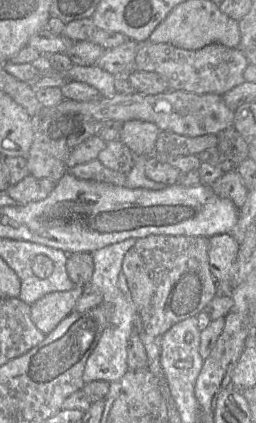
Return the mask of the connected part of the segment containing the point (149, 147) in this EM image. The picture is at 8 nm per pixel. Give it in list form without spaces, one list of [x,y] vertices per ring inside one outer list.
[[[130,120],[123,122],[119,140],[137,155],[150,156],[155,152],[155,144],[161,130],[154,123]]]

